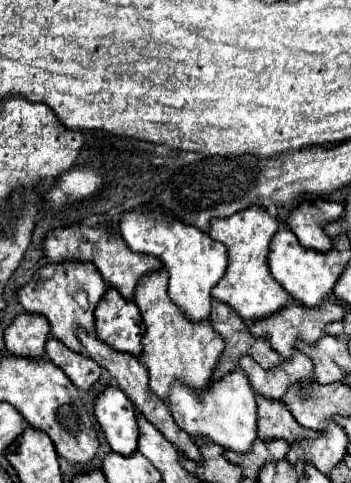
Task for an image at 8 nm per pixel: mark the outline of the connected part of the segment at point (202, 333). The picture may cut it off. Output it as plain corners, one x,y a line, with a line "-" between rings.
156,270
144,274
138,280
134,302
140,308
142,320
146,324
146,334
142,336
142,354
140,360
148,368
150,374
150,388
156,396
166,398
170,384
178,378
186,386
192,388
206,388
212,376
212,370
224,350
224,340
208,320
192,322
184,316
184,312
168,298
168,272

